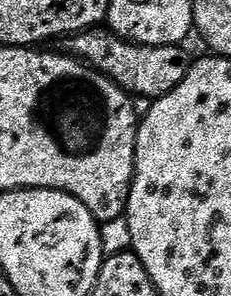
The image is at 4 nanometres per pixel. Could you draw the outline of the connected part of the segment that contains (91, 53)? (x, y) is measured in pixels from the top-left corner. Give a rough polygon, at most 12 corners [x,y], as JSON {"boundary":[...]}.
{"boundary":[[107,28],[66,53],[128,94],[154,100],[185,80],[182,45],[138,46]]}

